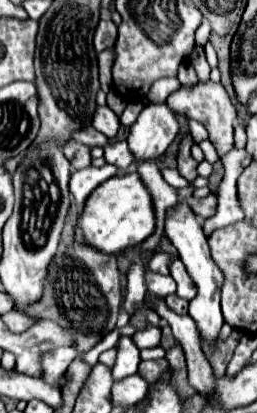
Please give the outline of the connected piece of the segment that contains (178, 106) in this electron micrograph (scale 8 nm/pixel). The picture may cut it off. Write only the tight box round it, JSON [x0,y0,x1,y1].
[167,81,237,155]

